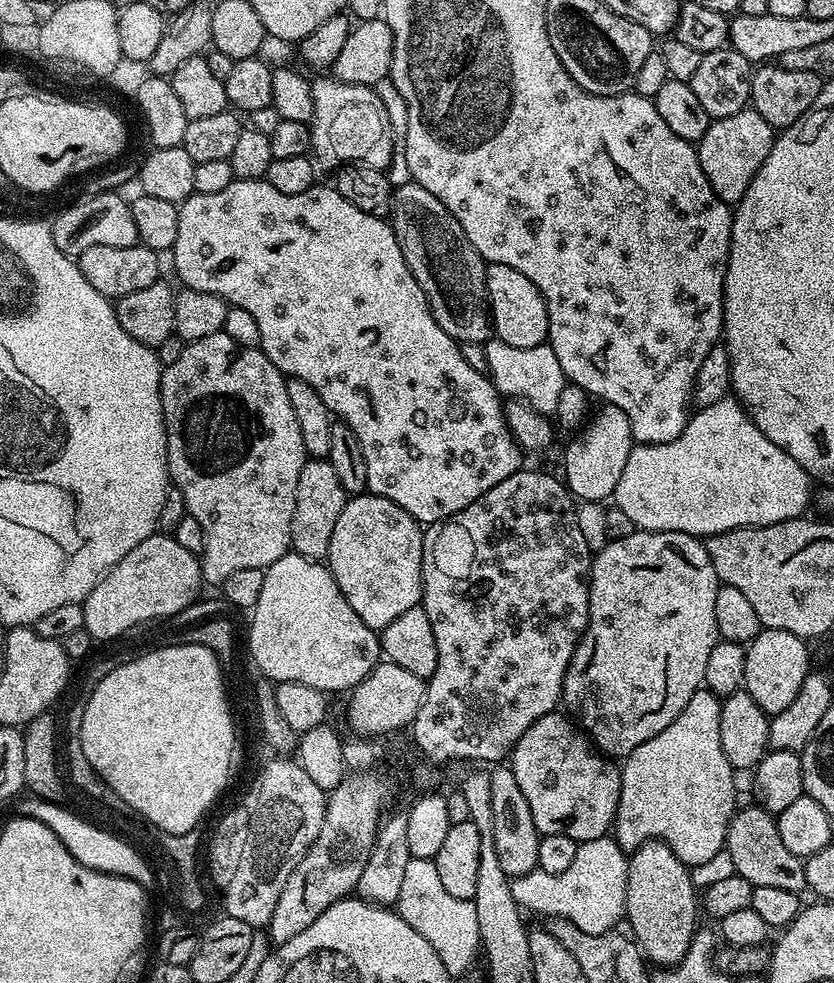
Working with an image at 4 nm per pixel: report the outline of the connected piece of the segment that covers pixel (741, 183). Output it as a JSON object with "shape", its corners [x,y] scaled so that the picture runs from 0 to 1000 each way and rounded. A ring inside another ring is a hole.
{"shape":[[[891,110],[885,116],[875,116],[875,120],[854,122],[847,136],[833,148],[837,165],[842,169],[842,177],[847,177],[847,185],[874,210],[886,208],[887,203],[899,193],[899,185],[904,185],[904,177],[918,165],[918,157],[923,157],[926,145],[930,143],[932,135],[914,120],[914,116],[903,110]]]}

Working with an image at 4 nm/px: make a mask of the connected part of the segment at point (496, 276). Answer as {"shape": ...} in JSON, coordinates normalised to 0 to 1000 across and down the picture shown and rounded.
{"shape":[[[585,269],[580,282],[594,345],[627,354],[653,349],[657,345],[657,312],[640,287],[635,287],[631,279],[616,275],[616,271],[601,269]]]}

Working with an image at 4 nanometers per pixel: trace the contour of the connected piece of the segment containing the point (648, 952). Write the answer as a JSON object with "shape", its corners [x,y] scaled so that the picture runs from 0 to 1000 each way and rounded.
{"shape":[[[777,855],[770,861],[761,864],[759,868],[754,870],[753,883],[752,883],[752,899],[751,899],[751,922],[749,922],[749,935],[751,940],[754,940],[754,947],[759,952],[759,955],[769,964],[769,969],[773,973],[773,976],[778,980],[787,980],[788,984],[806,984],[821,974],[821,970],[826,968],[826,963],[830,961],[830,956],[835,951],[835,934],[839,931],[839,918],[837,915],[837,907],[833,899],[830,896],[829,886],[826,882],[817,877],[811,869],[797,858],[791,855]]]}

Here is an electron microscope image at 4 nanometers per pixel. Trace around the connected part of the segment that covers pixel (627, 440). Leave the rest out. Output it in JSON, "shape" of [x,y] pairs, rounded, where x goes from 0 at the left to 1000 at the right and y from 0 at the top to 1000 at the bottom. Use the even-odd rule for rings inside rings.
{"shape":[[[724,411],[679,456],[676,462],[676,492],[694,510],[725,510],[737,502],[755,458],[761,455],[755,427],[741,413]]]}

